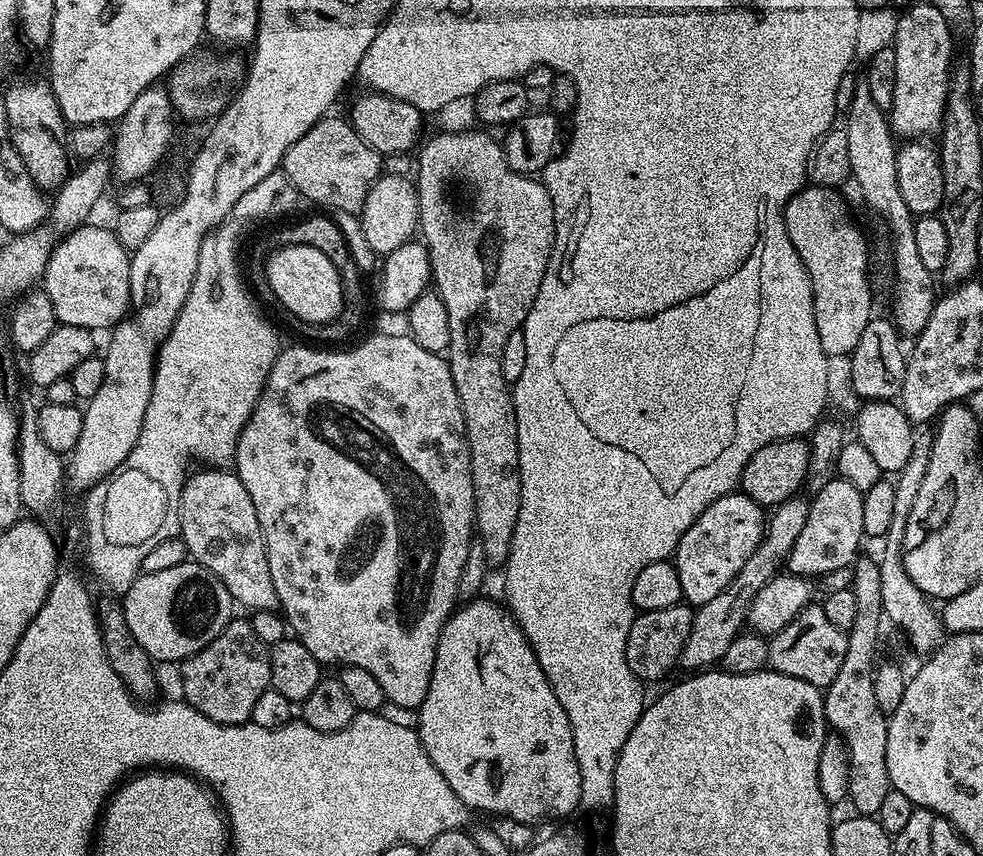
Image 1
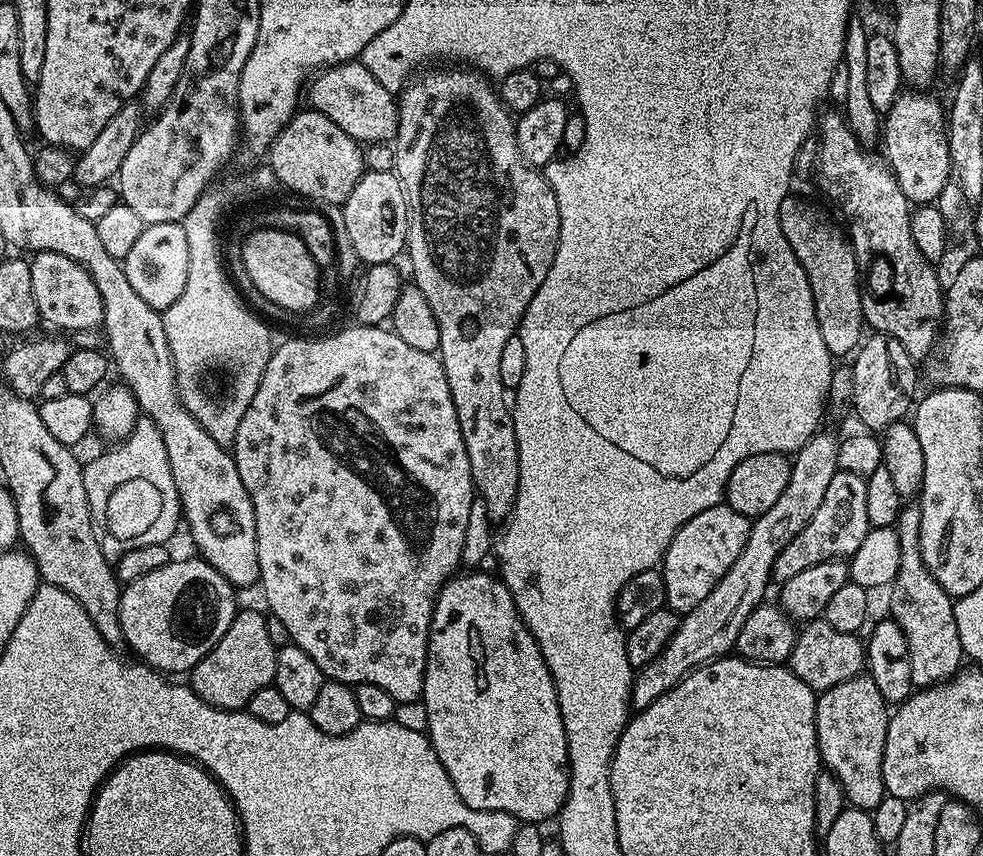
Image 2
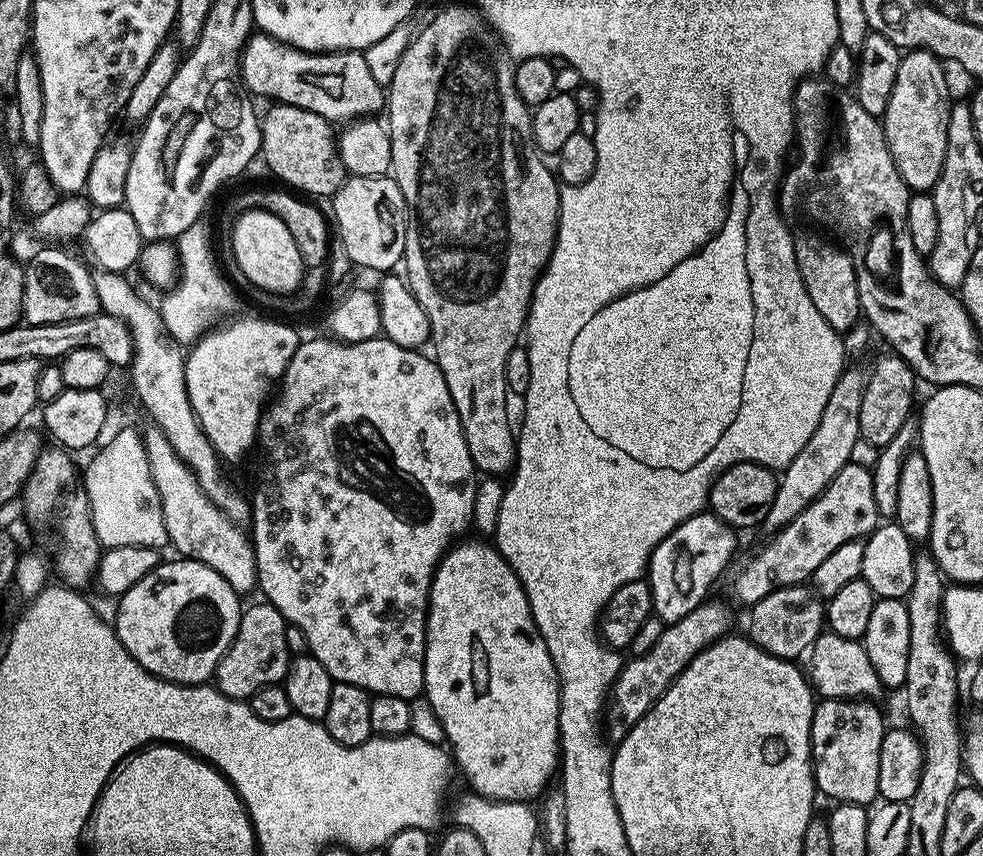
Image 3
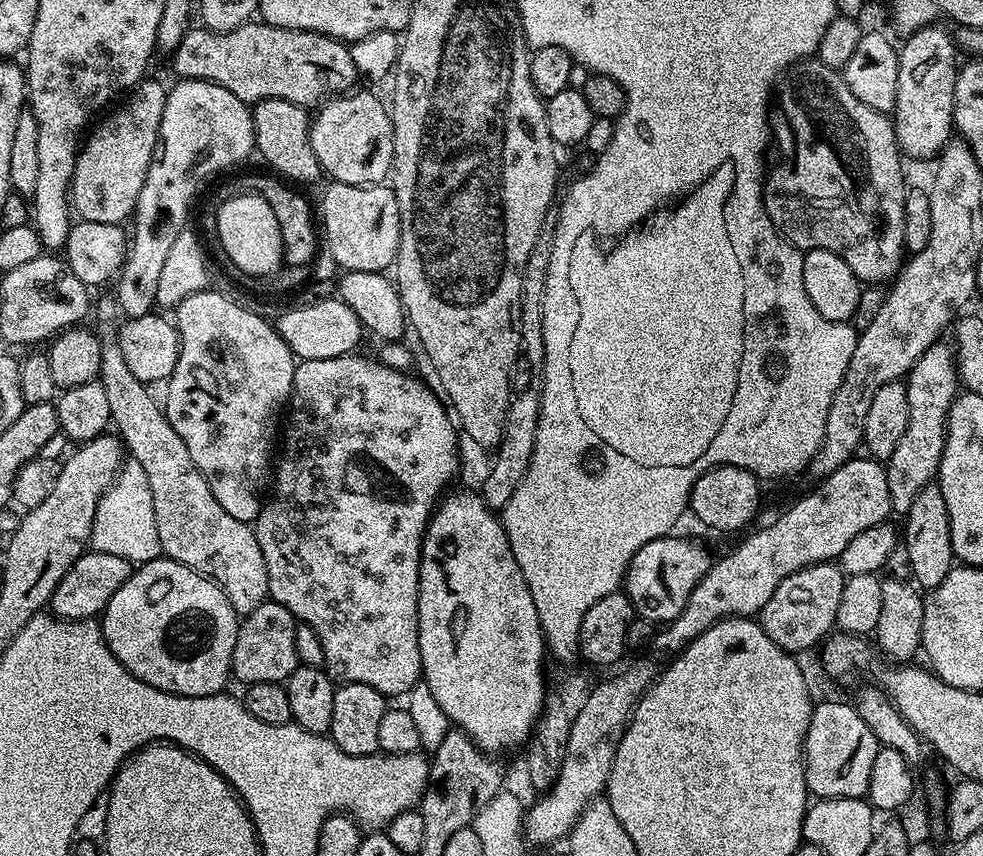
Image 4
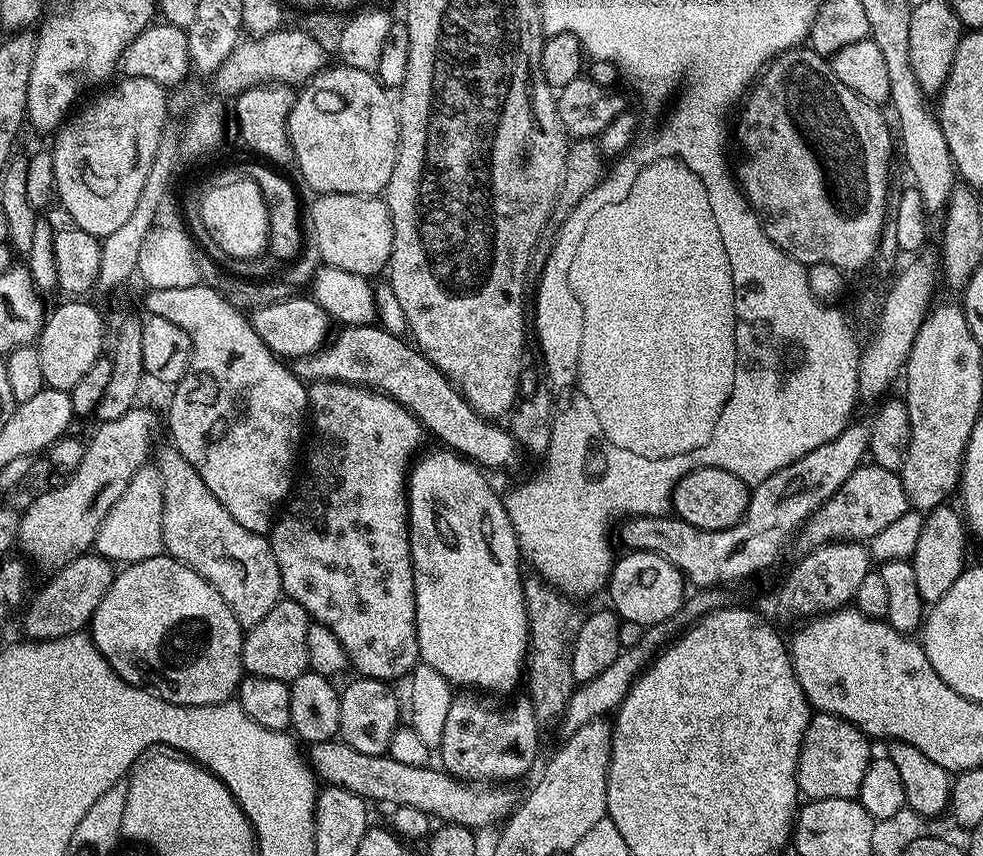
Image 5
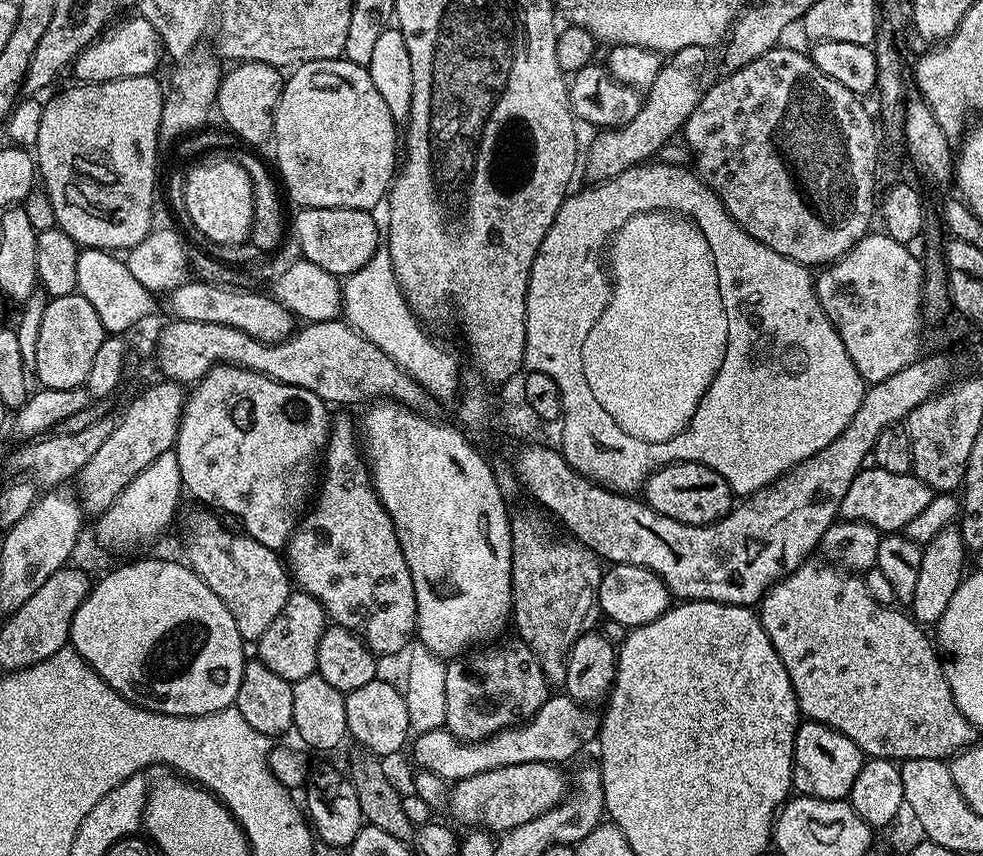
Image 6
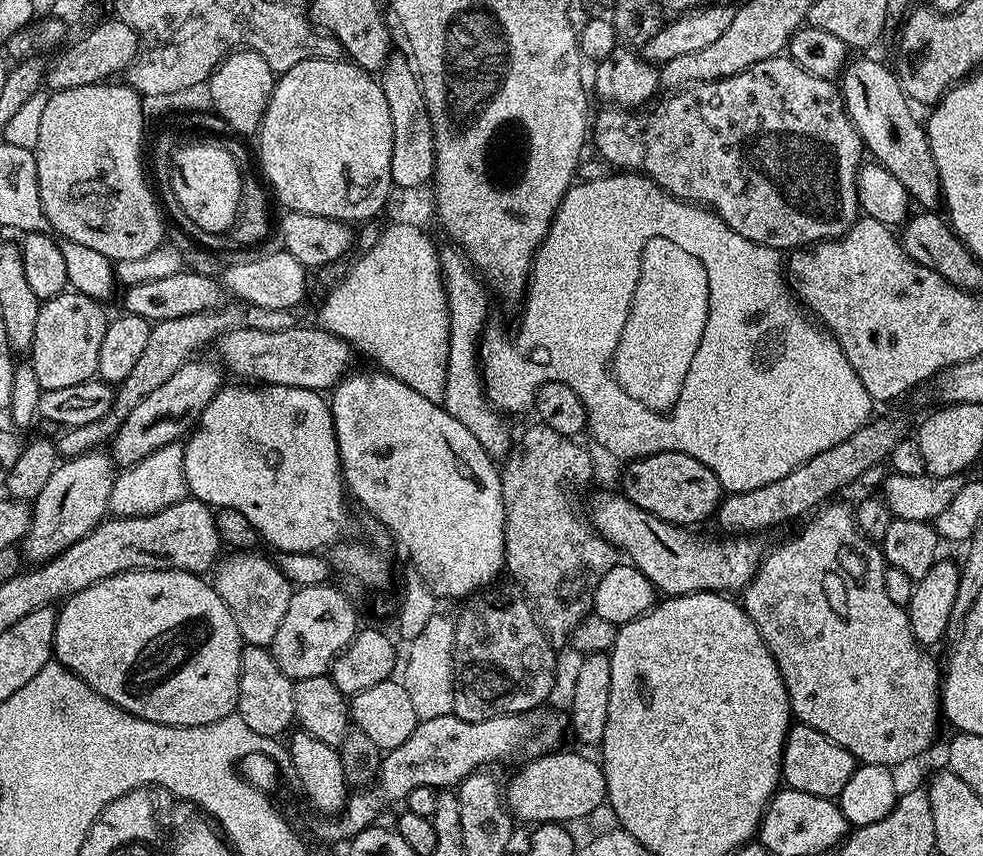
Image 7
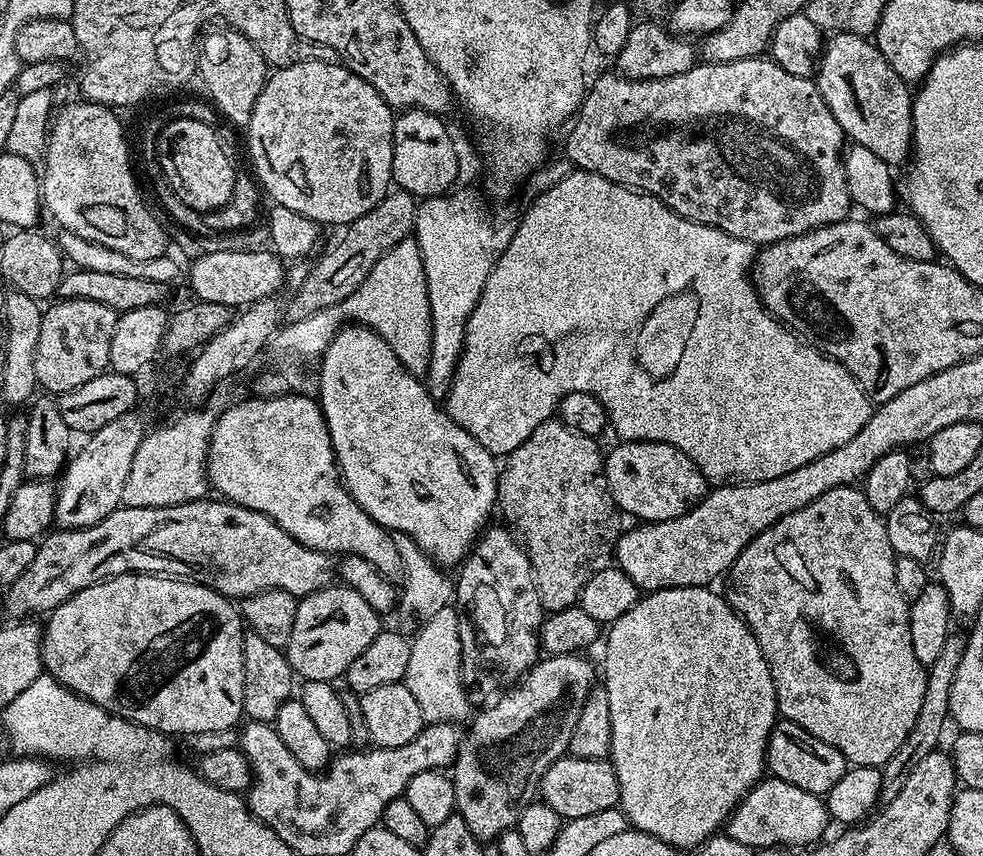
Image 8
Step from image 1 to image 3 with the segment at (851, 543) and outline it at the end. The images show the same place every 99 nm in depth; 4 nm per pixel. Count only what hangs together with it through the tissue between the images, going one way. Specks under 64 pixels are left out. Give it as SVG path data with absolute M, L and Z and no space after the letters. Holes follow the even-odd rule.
M851 462L842 466L842 470L838 470L838 474L834 474L830 486L826 486L826 490L817 500L810 502L810 506L806 506L806 510L802 510L802 514L798 514L798 518L794 518L785 528L781 528L779 532L775 533L771 537L772 541L761 552L754 553L736 573L734 573L735 571L731 573L731 576L733 575L733 598L741 600L745 606L751 606L762 598L766 598L766 594L770 594L775 588L789 588L792 584L804 584L815 574L818 566L822 566L822 561L829 554L834 554L834 550L838 550L838 546L846 546L846 542L851 540L864 540L869 537L881 520L878 506L874 506L874 482L871 467Z

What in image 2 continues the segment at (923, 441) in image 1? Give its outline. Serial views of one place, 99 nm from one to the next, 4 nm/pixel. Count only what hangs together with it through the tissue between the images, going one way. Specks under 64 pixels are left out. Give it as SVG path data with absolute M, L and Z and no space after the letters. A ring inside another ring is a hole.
M905 503L901 507L894 525L901 557L897 576L892 580L888 592L892 592L888 596L888 608L892 611L889 612L891 619L895 620L897 626L902 630L902 634L906 634L906 646L910 650L910 678L917 689L931 688L933 684L940 684L944 680L952 679L961 669L960 660L965 659L962 642L958 642L958 622L954 622L953 597L949 596L946 590L942 590L942 586L938 586L938 582L934 578L934 574L930 574L926 562L922 562L922 554L920 553L921 526L922 514L919 503Z

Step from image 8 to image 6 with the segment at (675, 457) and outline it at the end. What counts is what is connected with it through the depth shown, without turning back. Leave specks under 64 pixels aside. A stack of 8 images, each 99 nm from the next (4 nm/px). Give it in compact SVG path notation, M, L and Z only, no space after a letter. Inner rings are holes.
M683 460L657 468L642 489L643 499L658 514L687 524L714 524L734 507L732 488L713 468Z

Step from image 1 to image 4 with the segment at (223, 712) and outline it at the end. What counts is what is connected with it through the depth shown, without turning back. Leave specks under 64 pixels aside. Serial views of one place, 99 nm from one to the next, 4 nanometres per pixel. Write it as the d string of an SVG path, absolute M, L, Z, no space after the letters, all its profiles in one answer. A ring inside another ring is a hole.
M275 602L259 604L250 615L239 621L232 655L231 675L247 686L258 682L274 682L279 684L287 681L288 676L298 667L294 650L294 634L297 618L286 610L286 606Z

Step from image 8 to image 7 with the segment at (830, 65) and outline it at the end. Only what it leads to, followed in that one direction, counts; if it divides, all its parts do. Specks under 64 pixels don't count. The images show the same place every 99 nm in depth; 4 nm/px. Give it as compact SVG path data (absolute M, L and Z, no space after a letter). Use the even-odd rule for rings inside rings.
M849 59L838 80L844 109L858 130L860 140L875 163L881 164L902 186L906 186L911 203L924 210L941 207L940 179L934 166L934 154L930 154L927 131L916 121L913 105L902 90L900 80L884 64L876 60Z

